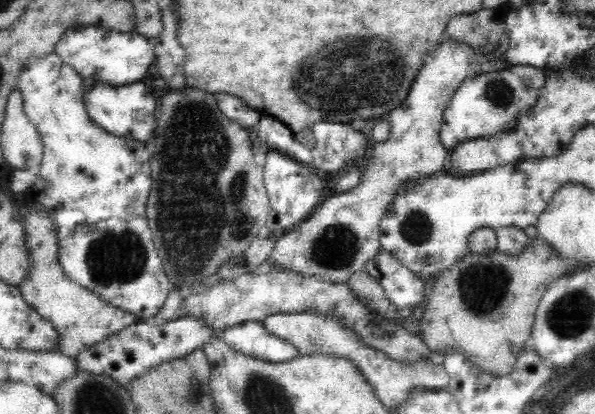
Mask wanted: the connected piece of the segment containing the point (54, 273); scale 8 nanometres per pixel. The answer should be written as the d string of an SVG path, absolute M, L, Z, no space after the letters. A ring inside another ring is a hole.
M27 200L22 218L25 220L25 247L29 257L29 271L25 279L19 284L20 292L26 304L29 304L44 320L53 324L58 333L59 351L70 358L75 358L89 346L108 338L115 332L128 328L131 324L139 322L136 315L114 305L105 303L99 296L80 286L77 282L70 281L64 274L58 260L59 244L54 221L49 217L49 212L41 208L42 205Z

